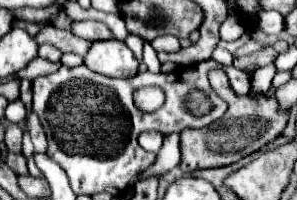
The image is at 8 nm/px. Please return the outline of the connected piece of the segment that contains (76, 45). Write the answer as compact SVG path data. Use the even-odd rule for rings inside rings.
M44 26L38 36L34 36L38 44L54 44L58 46L62 52L74 52L74 54L80 54L80 56L86 56L86 52L90 50L90 42L88 40L82 40L82 38L76 38L72 32L68 30L60 30L60 28L54 28L54 26Z

